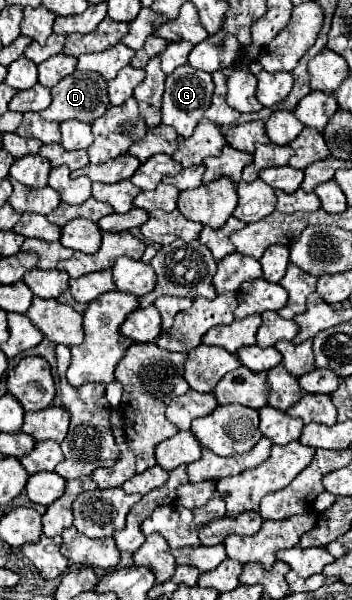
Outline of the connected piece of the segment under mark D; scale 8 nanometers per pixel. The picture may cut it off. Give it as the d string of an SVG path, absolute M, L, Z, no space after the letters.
M76 70L52 88L52 104L42 112L42 118L50 122L94 122L106 108L110 108L106 80L98 72Z

